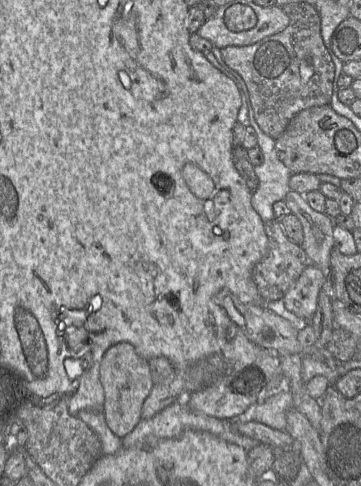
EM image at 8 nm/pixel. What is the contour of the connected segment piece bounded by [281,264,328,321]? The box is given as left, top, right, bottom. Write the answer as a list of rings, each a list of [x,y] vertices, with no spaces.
[[[308,264],[281,300],[282,308],[310,321],[314,315],[320,289],[328,275],[314,264]]]

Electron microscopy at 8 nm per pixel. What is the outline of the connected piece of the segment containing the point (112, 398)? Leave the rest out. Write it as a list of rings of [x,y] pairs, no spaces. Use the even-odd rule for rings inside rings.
[[[128,342],[112,345],[100,363],[100,382],[105,400],[102,408],[107,426],[119,438],[131,433],[141,420],[142,406],[152,390],[153,382],[147,360],[140,357]]]

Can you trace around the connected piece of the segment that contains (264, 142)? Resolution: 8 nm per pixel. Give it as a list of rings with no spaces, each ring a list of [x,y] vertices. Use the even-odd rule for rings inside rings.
[[[255,123],[258,146],[262,151],[264,160],[254,166],[254,172],[259,184],[251,195],[251,205],[260,215],[264,223],[275,219],[273,204],[284,200],[291,190],[289,186],[290,176],[293,174],[289,168],[278,158],[275,150],[275,140],[265,134]]]

